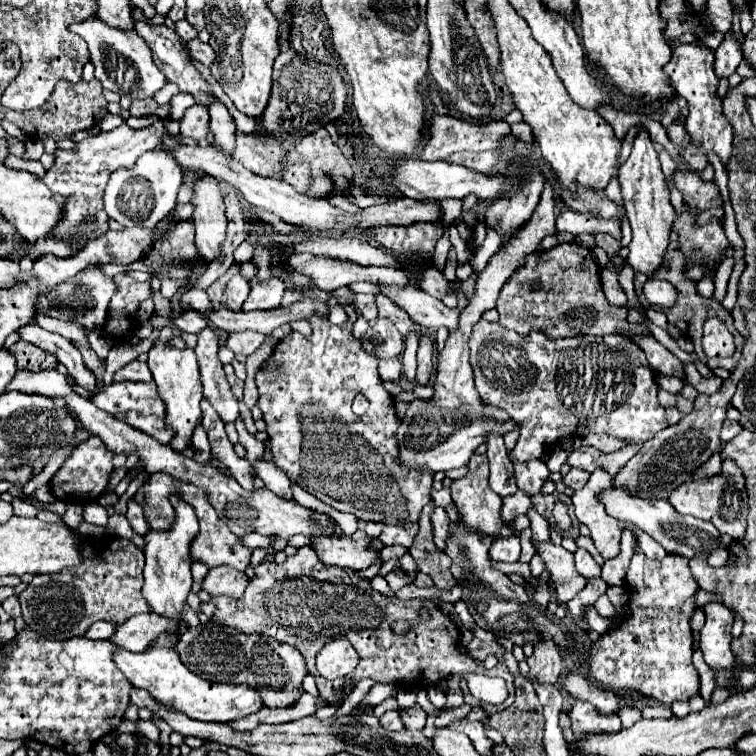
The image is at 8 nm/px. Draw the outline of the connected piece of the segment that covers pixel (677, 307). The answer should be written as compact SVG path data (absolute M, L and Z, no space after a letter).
M670 250L668 258L670 258L668 264L674 266L672 284L678 290L678 298L672 306L668 306L668 308L658 306L658 310L662 310L668 316L668 322L678 326L688 340L692 340L692 344L698 352L702 348L700 340L702 340L704 322L712 316L724 318L724 308L718 302L704 300L696 294L696 284L692 284L690 280L684 278L684 260L678 250Z

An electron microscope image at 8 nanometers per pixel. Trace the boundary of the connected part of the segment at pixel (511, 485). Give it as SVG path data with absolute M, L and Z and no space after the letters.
M490 434L488 436L488 460L490 460L490 488L498 494L498 496L510 496L514 494L516 488L516 480L514 480L514 470L512 470L512 462L508 460L508 452L504 446L504 440L500 438L500 434Z

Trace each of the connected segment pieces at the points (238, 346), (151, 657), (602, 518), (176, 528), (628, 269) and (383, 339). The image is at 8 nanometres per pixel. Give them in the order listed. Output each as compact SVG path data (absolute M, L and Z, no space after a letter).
M244 330L244 332L230 332L228 334L228 340L226 340L226 346L234 352L234 354L244 354L244 356L250 356L262 342L264 342L264 334L260 332L250 332L250 330Z
M126 648L116 650L116 666L120 672L130 680L132 686L148 690L148 694L170 710L180 710L182 714L188 714L192 720L204 720L204 722L230 722L234 718L248 716L252 712L258 712L262 708L262 700L258 692L250 686L232 686L232 684L210 684L196 674L192 674L178 658L178 652L174 648L152 648L140 654L128 652Z
M596 470L592 472L592 478L586 482L586 486L572 494L576 518L580 524L588 526L590 538L594 540L594 546L598 548L604 560L616 558L620 554L620 536L626 530L622 522L610 518L604 512L604 506L596 498L610 484L612 484L612 478L606 472Z
M170 496L170 502L176 510L176 522L168 532L148 530L144 536L146 540L146 566L144 566L144 588L142 594L152 606L152 612L162 614L166 618L176 618L182 622L180 610L186 602L186 596L192 588L192 574L190 574L190 542L198 532L198 520L194 508L180 500L180 496Z
M624 262L622 270L620 270L620 274L618 274L618 282L620 282L620 286L624 288L624 292L626 292L626 296L628 296L628 302L630 302L638 312L644 314L644 310L640 308L640 302L638 302L638 298L636 298L636 292L634 292L634 284L632 284L632 280L634 280L632 266L630 266L628 262Z
M378 318L376 326L364 334L362 342L364 342L364 348L376 354L378 358L394 358L394 356L400 356L404 350L402 334L386 318Z

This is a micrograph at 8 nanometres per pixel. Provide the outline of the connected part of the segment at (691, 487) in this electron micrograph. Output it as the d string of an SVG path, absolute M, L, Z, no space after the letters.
M722 462L722 476L714 476L710 480L690 480L680 484L680 488L672 490L666 498L676 512L684 516L694 516L700 520L708 520L716 526L720 534L728 534L734 540L744 538L746 532L746 516L748 516L748 496L746 496L746 480L742 470L732 462Z

